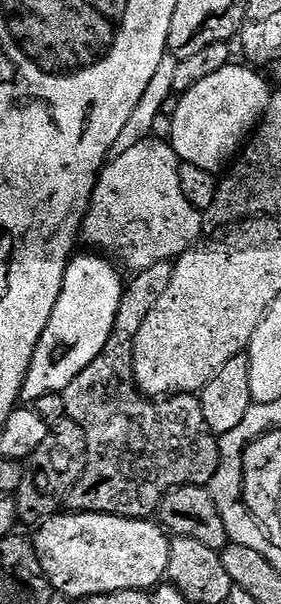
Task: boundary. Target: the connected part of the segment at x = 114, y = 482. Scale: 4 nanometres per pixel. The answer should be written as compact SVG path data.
M172 261L151 264L151 268L138 270L132 275L133 283L130 286L128 283L121 291L119 312L115 316L115 324L113 325L111 336L107 340L107 344L103 344L103 352L99 356L95 356L95 360L91 360L91 364L87 364L87 368L83 368L83 372L79 372L79 376L75 376L75 380L71 380L69 387L63 391L65 395L65 413L71 421L79 424L79 428L85 430L85 449L88 454L85 459L85 471L82 472L79 481L74 484L73 491L69 493L67 499L67 506L70 511L82 514L114 514L120 518L143 518L149 520L160 511L161 501L165 499L165 495L170 494L171 491L179 486L208 487L219 468L220 448L218 446L218 435L213 434L211 428L207 428L207 420L203 420L200 397L197 394L175 394L172 398L150 400L142 395L133 380L133 345L135 344L135 336L139 336L139 328L143 328L143 320L147 320L147 312L151 312L151 308L155 308L155 300L159 300L159 296L163 296L163 288L167 288L167 284L171 284L172 275Z

